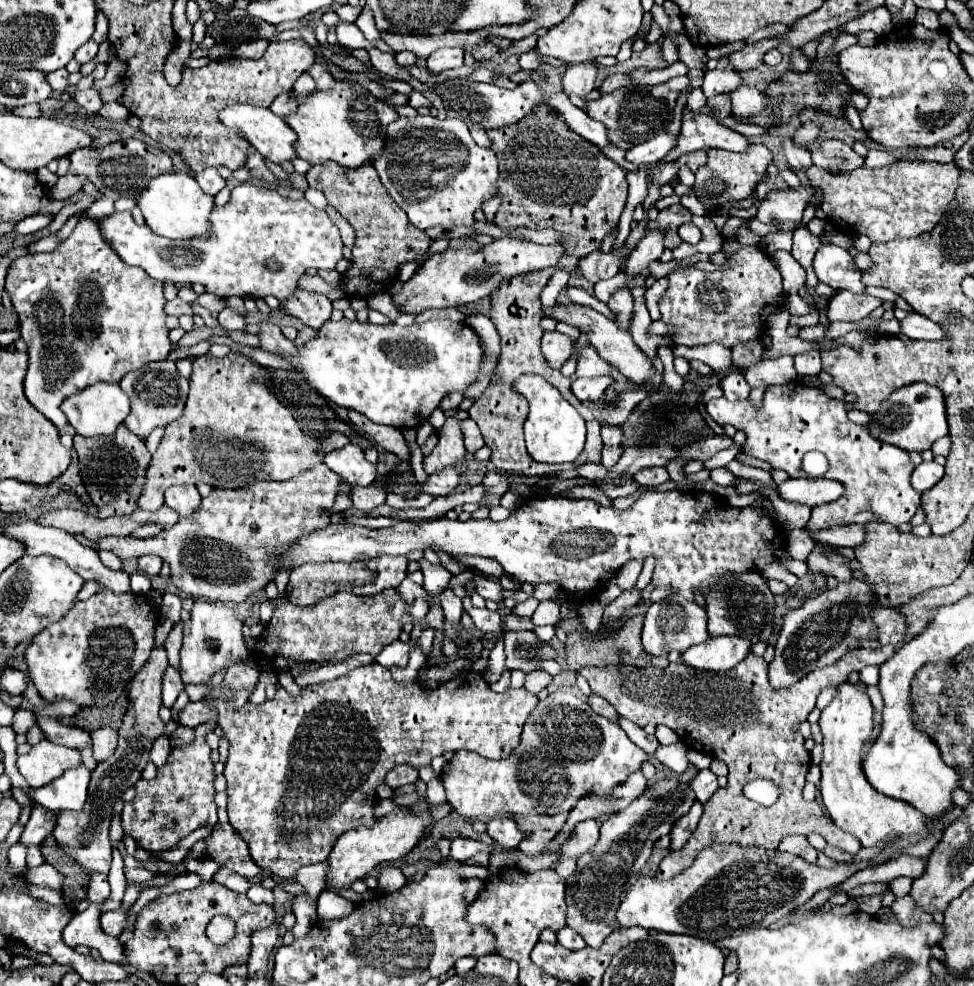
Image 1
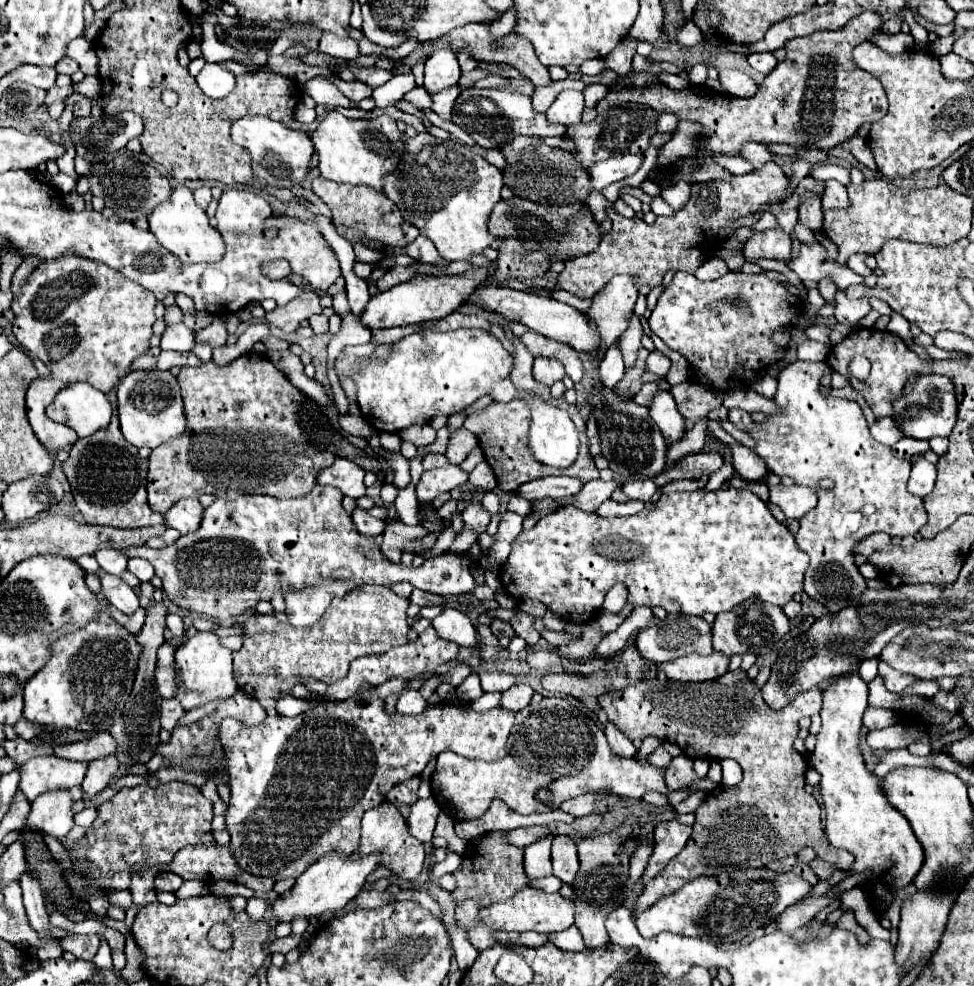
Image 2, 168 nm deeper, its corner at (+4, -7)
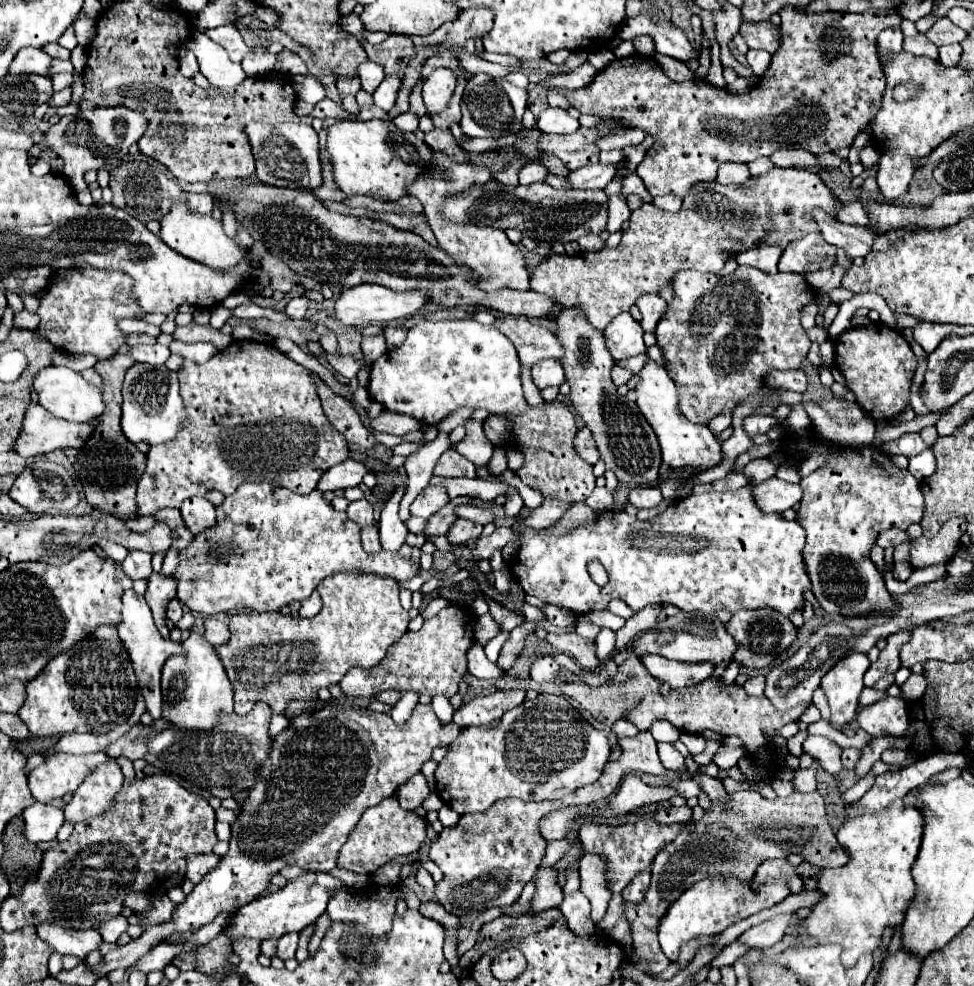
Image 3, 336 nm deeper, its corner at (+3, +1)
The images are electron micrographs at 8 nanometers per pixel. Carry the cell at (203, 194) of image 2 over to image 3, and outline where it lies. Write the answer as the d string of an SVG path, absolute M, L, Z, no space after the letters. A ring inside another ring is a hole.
M186 193L186 199L188 199L192 211L204 213L204 215L212 213L212 207L214 207L214 195L210 195L210 193Z

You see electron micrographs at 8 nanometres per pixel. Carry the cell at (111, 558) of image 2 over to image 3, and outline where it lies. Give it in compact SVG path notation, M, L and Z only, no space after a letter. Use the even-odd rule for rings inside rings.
M108 539L98 541L98 547L106 553L106 557L110 557L110 559L116 561L116 563L122 563L122 561L126 559L126 555L128 555L128 549L126 549L126 547L122 547L122 545L118 545L118 543L112 543L112 541L108 541Z

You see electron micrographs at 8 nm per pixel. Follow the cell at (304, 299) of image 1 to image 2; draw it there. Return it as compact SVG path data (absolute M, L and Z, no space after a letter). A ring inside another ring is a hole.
M313 315L313 317L309 317L309 323L311 323L311 329L315 331L315 335L325 335L325 333L329 333L327 317L325 317L325 315Z

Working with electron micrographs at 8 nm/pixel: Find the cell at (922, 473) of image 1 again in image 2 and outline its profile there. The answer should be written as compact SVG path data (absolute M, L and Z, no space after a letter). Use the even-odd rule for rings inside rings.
M919 459L911 465L911 477L909 477L909 491L917 497L925 497L933 491L935 487L935 477L937 477L937 469L933 463Z

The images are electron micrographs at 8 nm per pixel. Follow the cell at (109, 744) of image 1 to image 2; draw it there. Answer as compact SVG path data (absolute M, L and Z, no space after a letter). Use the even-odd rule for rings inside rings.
M115 755L99 759L99 761L91 761L87 775L85 775L85 781L81 785L83 799L89 801L95 795L99 795L109 785L109 779L117 773L117 769L119 769L119 761Z

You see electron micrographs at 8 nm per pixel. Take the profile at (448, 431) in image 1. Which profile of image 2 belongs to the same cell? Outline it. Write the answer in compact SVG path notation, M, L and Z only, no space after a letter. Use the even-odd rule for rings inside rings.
M447 465L433 471L425 471L419 485L417 485L417 501L423 505L433 503L445 491L453 491L467 483L467 473L459 469L459 465Z

